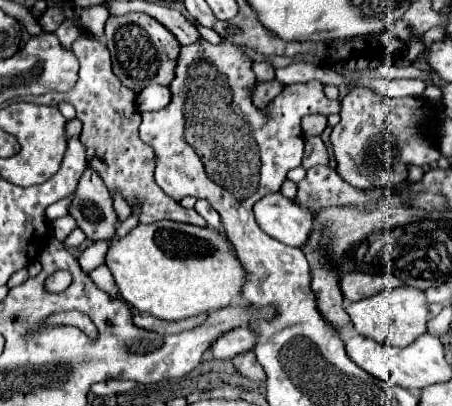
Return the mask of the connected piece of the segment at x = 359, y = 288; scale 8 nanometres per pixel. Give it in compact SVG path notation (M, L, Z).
M365 272L343 274L341 284L343 284L343 296L347 296L349 302L369 298L369 296L377 294L379 290L405 286L403 280L399 280L393 274L365 274Z

